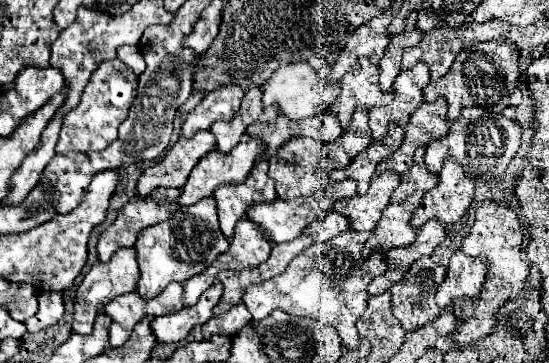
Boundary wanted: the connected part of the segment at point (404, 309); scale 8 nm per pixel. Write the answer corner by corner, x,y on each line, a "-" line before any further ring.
426,258
426,260
418,260
418,264
410,266
406,276
390,288
392,314
400,320
400,326
404,332
414,332
414,330
422,328
424,324
432,322
436,316
440,316
440,308
436,306
434,296
436,296
436,288
442,284
444,276
446,276
446,270
442,266
436,266
432,262
432,258

